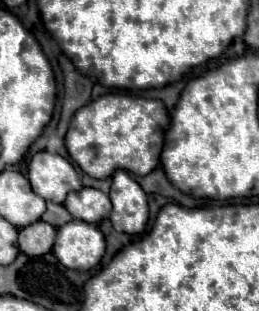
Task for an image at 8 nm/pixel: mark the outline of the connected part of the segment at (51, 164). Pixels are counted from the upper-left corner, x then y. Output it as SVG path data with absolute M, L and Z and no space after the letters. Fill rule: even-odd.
M37 152L31 156L29 182L35 194L57 204L63 204L65 196L71 190L83 188L79 174L71 162L51 152Z

